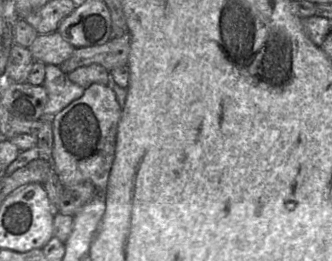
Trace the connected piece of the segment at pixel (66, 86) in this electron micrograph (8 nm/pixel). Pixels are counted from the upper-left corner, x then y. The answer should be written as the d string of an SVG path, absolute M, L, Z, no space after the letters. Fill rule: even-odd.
M46 65L46 74L43 84L48 93L48 102L44 109L44 115L42 119L49 119L53 122L53 117L65 107L67 107L74 100L79 99L85 89L75 83L73 83L68 74L64 73L58 65Z

